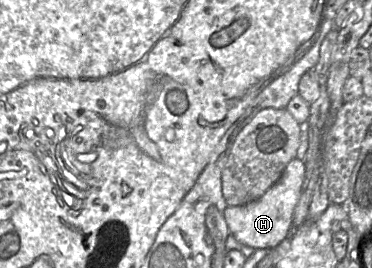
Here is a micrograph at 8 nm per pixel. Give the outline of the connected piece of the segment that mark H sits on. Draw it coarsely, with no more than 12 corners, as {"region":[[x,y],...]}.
{"region":[[294,158],[258,199],[226,206],[230,234],[272,249],[293,230],[306,174]]}

